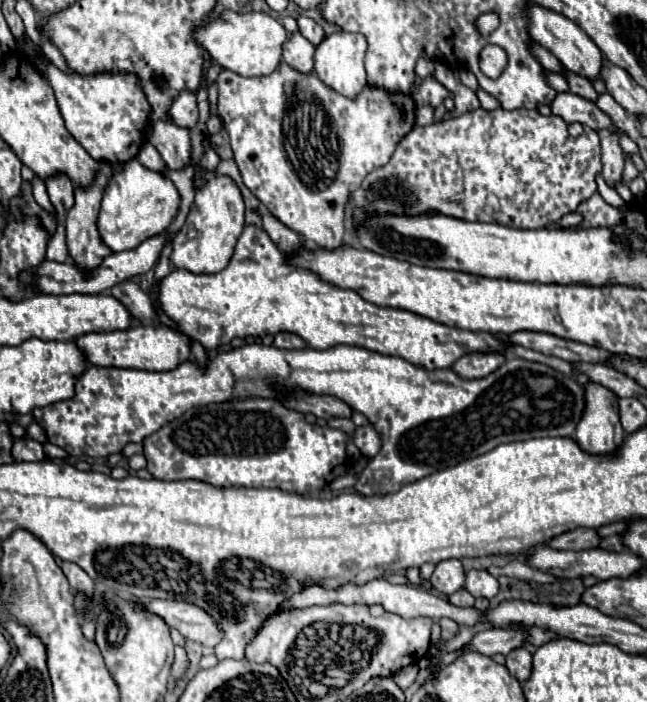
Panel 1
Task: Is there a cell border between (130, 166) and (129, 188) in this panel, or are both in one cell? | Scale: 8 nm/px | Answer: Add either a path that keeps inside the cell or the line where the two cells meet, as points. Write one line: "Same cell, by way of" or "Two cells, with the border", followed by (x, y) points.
Same cell, by way of (131, 177)

